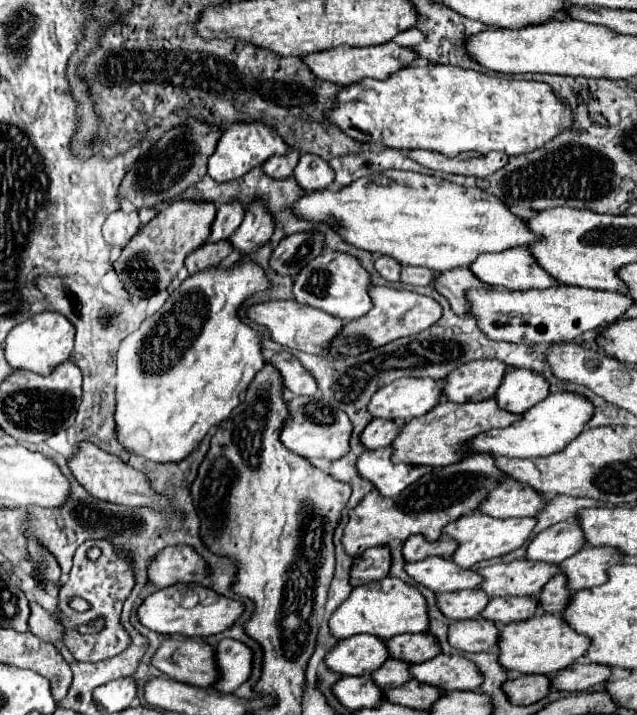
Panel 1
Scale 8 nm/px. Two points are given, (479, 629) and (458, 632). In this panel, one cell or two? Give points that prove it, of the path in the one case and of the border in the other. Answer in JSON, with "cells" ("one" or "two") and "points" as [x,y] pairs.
{"cells":"one","points":[[468,633]]}

